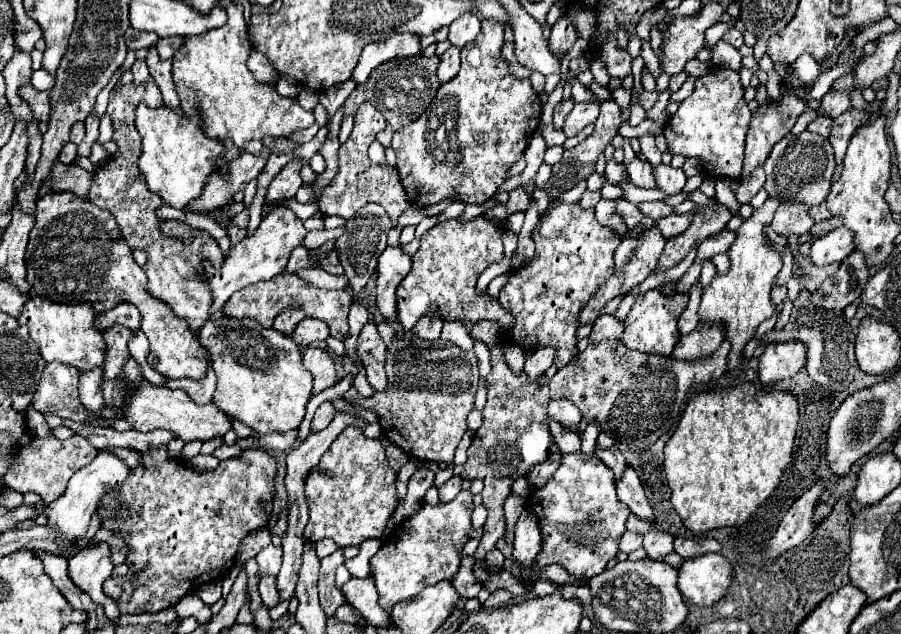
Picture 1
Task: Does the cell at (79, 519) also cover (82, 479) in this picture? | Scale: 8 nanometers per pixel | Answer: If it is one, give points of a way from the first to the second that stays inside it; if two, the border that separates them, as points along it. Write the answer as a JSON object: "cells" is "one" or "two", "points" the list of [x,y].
{"cells":"one","points":[[82,501]]}

